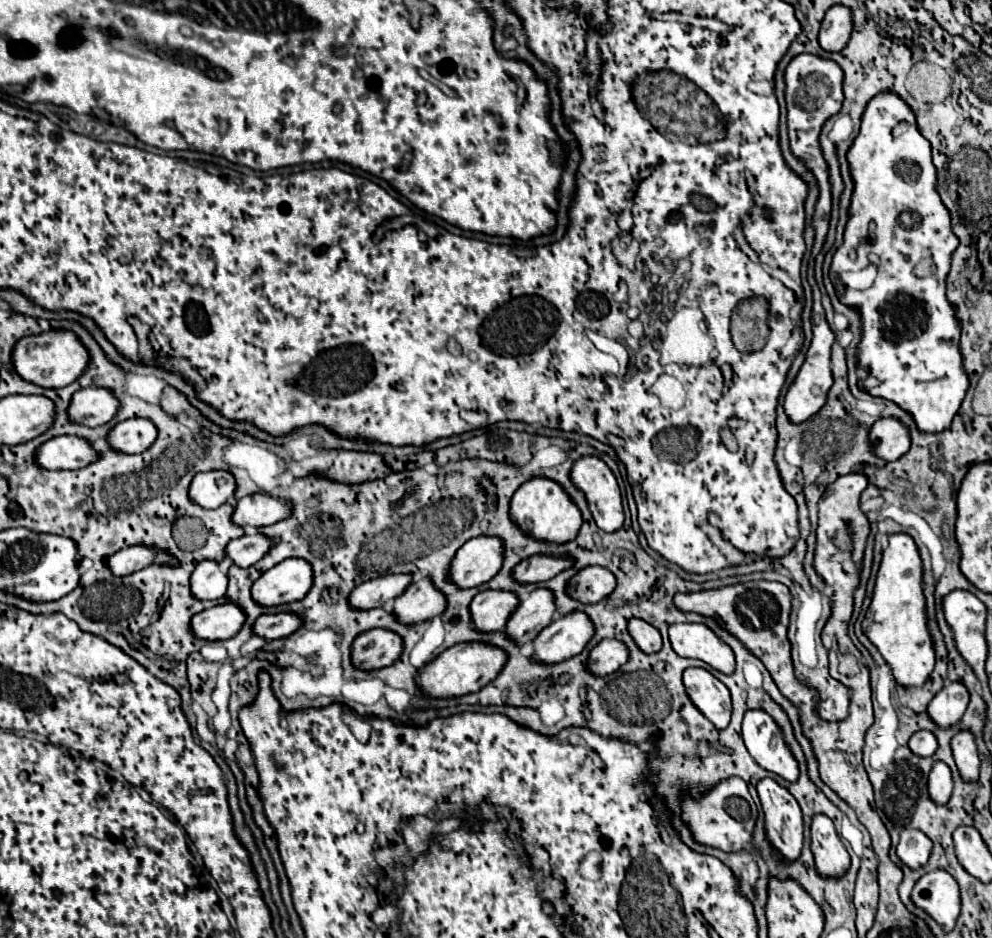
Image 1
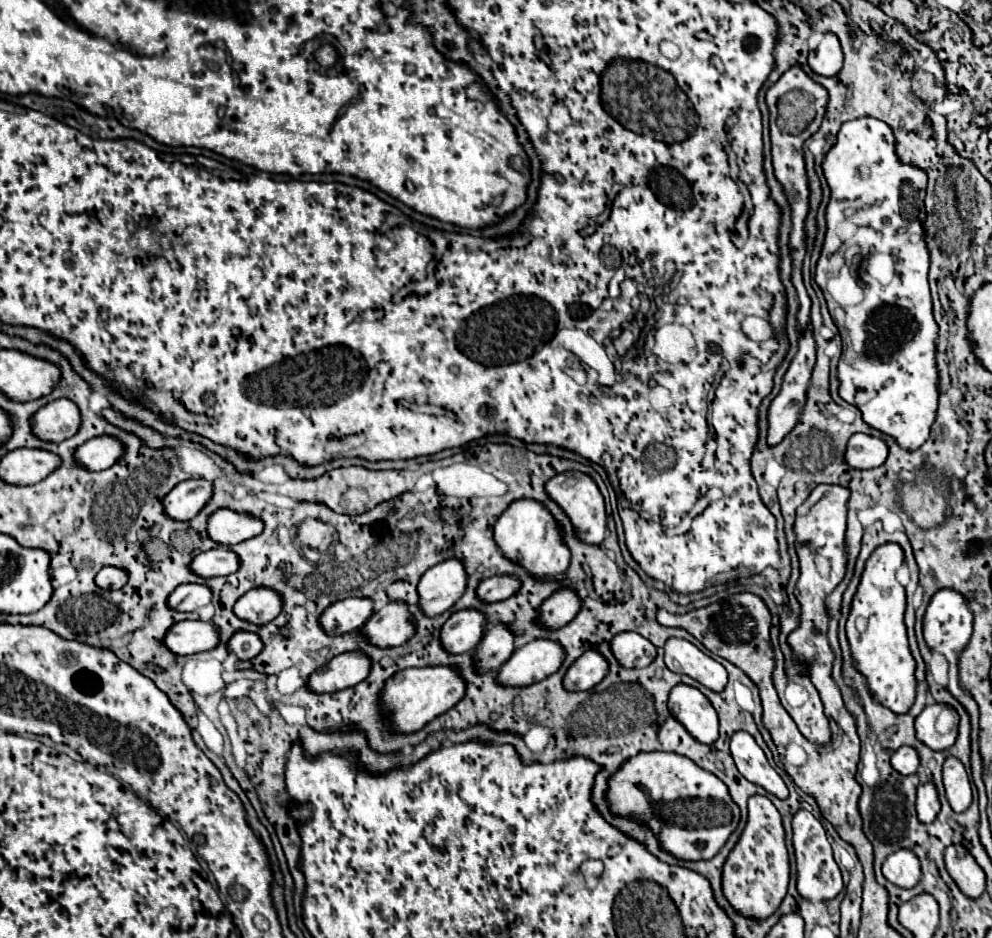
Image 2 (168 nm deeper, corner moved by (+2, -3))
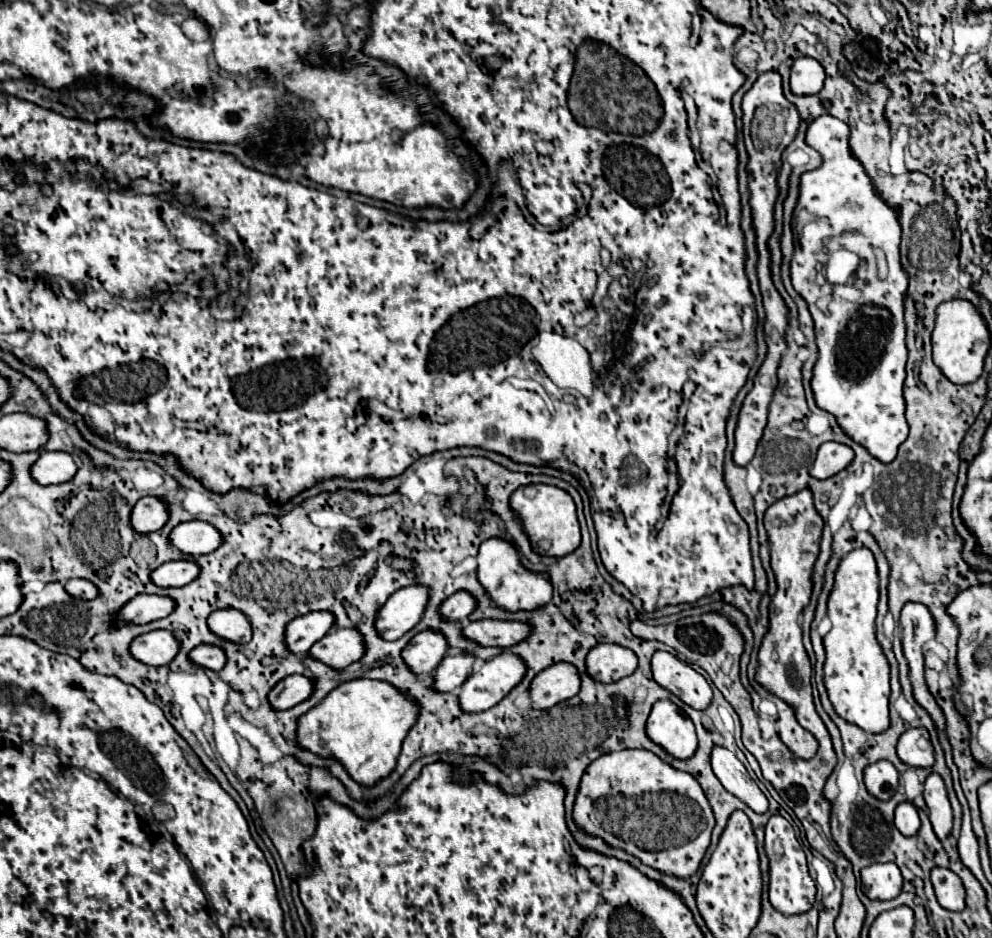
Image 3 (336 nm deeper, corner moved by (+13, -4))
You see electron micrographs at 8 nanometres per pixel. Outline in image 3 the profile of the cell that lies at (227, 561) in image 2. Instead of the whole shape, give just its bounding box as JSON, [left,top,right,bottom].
[151,560,199,588]

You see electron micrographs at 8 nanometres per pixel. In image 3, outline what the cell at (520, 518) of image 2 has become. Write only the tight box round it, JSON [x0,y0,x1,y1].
[477,538,553,612]

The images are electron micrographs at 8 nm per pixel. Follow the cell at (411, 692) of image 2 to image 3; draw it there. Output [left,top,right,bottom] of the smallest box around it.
[297,678,417,788]

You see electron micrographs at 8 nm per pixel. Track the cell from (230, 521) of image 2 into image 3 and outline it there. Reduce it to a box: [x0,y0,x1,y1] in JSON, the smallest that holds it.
[169,520,221,556]

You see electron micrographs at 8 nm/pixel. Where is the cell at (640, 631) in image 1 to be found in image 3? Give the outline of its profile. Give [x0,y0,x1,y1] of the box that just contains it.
[587,644,637,682]

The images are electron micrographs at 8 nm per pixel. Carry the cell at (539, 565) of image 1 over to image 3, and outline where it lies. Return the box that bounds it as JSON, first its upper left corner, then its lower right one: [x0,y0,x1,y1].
[439,590,475,622]

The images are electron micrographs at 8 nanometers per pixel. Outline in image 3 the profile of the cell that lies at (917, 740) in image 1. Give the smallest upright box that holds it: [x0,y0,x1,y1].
[863,760,897,800]

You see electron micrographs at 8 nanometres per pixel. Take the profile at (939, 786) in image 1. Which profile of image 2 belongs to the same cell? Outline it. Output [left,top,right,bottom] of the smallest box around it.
[916,779,940,823]

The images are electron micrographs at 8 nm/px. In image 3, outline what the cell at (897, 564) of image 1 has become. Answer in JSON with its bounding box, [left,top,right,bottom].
[823,548,889,734]

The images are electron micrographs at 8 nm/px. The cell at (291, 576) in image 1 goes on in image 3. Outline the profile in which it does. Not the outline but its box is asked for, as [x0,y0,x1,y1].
[207,608,251,644]

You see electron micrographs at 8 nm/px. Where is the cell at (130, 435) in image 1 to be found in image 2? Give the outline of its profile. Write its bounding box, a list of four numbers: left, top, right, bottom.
[76,435,124,471]

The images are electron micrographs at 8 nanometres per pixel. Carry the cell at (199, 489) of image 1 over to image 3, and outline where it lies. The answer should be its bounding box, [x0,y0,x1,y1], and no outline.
[131,496,169,534]

